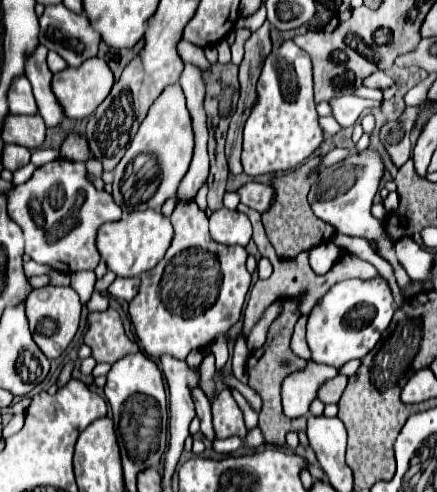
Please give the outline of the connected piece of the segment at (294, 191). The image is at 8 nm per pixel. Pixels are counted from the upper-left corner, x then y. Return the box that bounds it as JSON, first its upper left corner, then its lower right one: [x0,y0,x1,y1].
[262,158,334,258]

